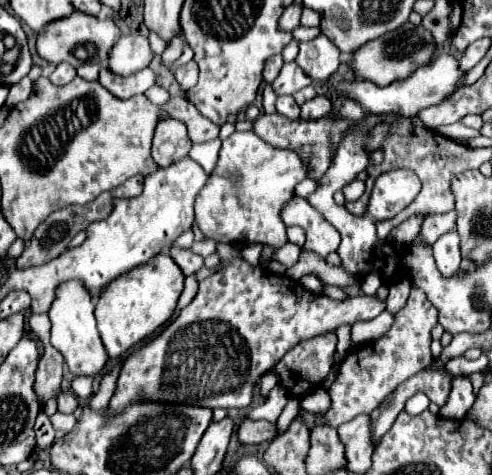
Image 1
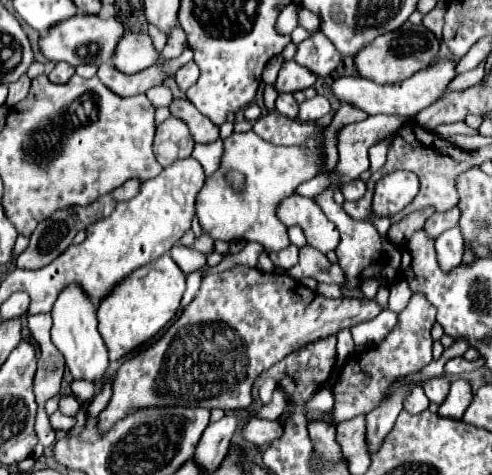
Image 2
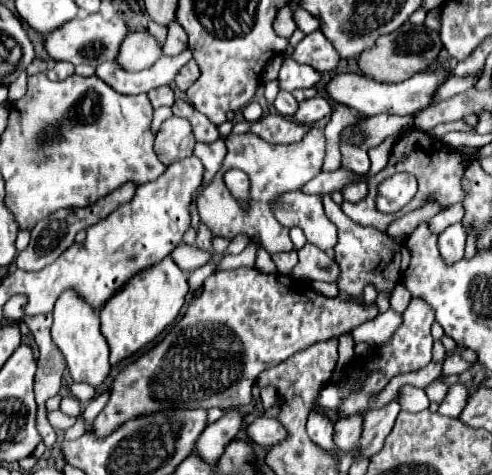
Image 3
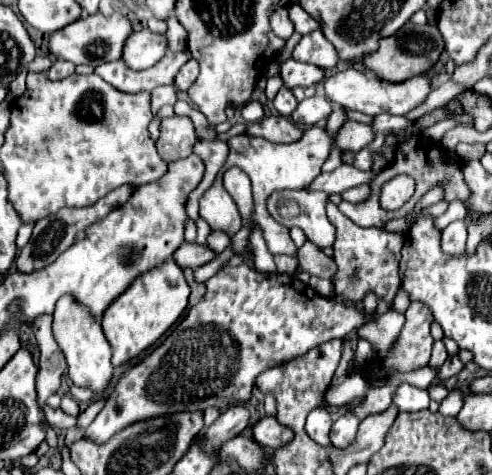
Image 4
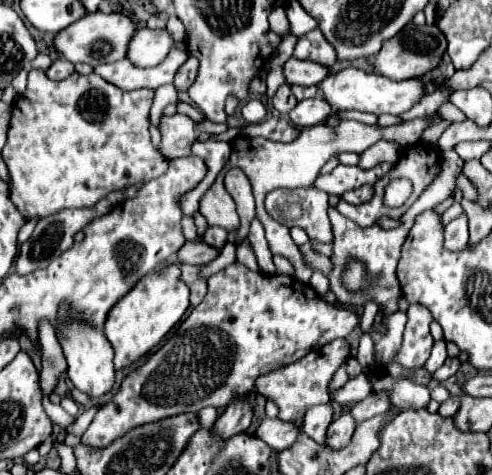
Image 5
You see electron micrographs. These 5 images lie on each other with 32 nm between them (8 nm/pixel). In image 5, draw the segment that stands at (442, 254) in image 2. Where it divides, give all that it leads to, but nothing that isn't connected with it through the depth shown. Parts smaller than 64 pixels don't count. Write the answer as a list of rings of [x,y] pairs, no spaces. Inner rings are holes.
[[[466,214],[448,222],[446,234],[444,234],[444,246],[448,250],[460,250],[460,248],[464,248],[464,244],[468,244],[468,218],[466,218]]]

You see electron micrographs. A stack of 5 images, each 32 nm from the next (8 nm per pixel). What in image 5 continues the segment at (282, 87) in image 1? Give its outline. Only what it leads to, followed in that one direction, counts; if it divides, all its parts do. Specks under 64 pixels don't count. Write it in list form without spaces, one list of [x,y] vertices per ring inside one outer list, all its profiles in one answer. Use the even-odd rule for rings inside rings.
[[[290,58],[284,64],[284,76],[288,84],[304,84],[304,86],[312,86],[312,84],[320,84],[320,80],[324,80],[324,76],[328,76],[330,70],[318,62],[312,60],[298,60],[298,58]]]

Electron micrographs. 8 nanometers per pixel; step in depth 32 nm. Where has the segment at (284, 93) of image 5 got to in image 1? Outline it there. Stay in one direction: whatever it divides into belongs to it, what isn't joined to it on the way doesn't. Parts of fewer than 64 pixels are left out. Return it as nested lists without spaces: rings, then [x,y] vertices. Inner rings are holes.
[[[278,96],[276,110],[278,110],[278,114],[282,114],[286,118],[292,118],[292,120],[296,120],[300,116],[300,106],[294,102],[292,96]]]

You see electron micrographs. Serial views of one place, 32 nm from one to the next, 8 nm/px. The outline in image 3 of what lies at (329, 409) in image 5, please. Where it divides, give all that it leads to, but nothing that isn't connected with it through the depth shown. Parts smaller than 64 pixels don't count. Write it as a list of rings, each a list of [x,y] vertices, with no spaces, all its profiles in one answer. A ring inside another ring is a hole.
[[[322,410],[310,412],[306,430],[308,430],[308,436],[312,438],[314,444],[318,444],[320,448],[324,448],[328,452],[334,452],[336,450],[336,444],[332,442],[332,432],[334,432],[332,420]]]

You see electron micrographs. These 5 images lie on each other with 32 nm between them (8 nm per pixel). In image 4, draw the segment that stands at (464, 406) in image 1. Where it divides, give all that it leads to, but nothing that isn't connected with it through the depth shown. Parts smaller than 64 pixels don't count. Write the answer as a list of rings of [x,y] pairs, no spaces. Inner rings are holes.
[[[458,390],[450,392],[448,398],[440,404],[440,414],[442,414],[442,416],[456,416],[456,412],[460,412],[462,398],[464,398],[462,392],[458,392]]]

